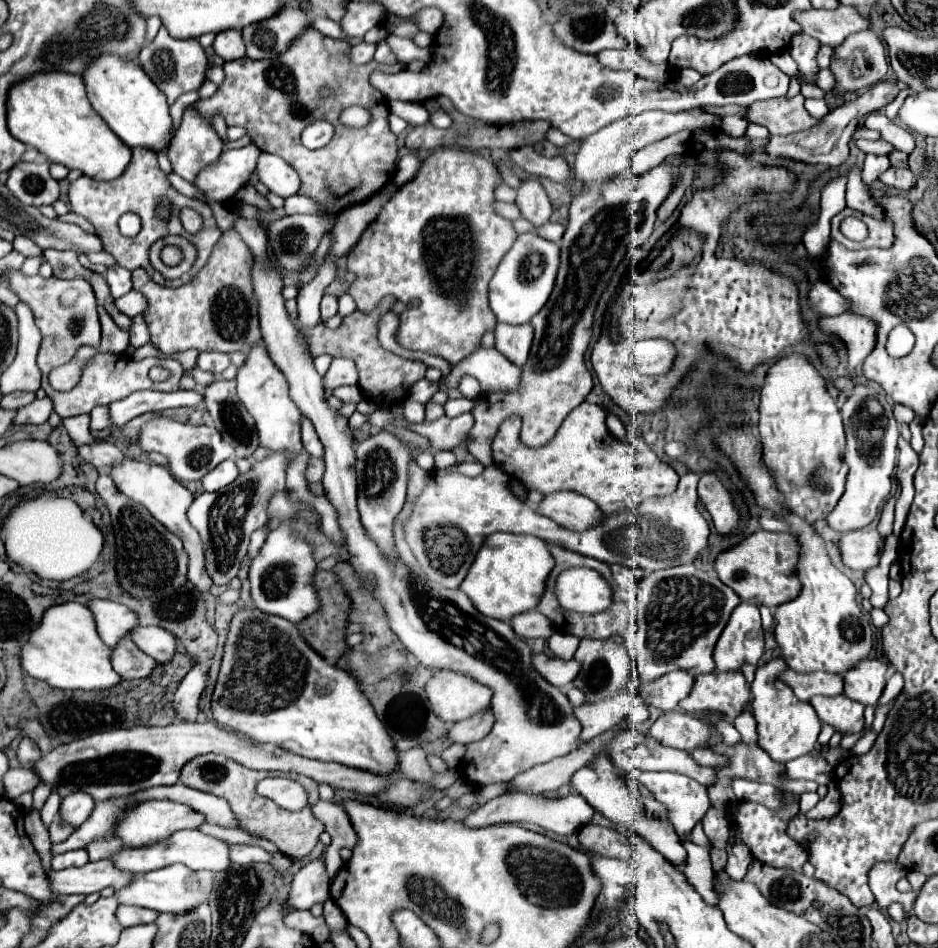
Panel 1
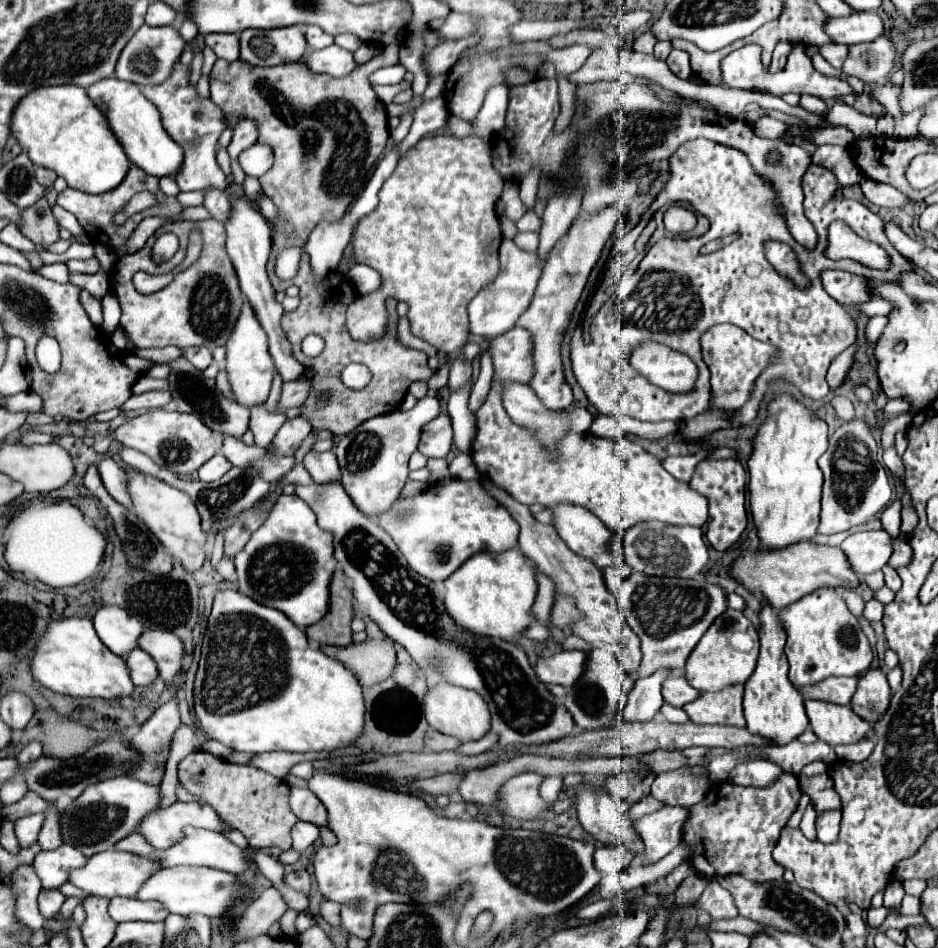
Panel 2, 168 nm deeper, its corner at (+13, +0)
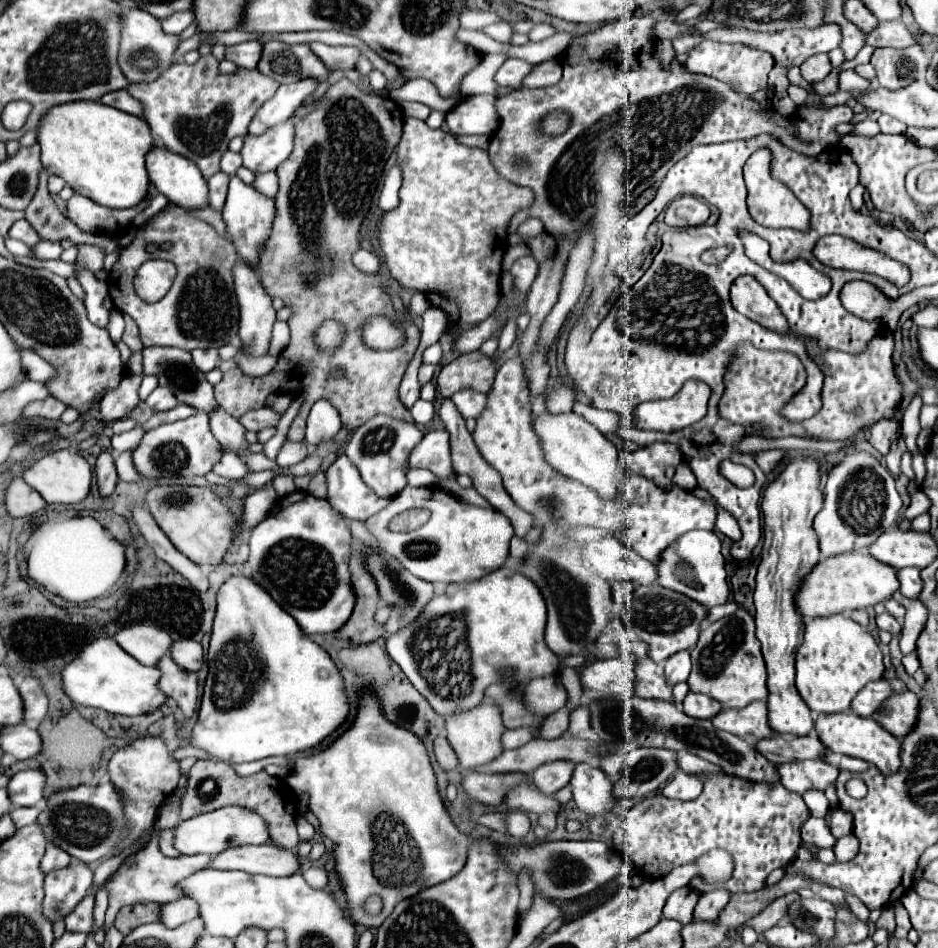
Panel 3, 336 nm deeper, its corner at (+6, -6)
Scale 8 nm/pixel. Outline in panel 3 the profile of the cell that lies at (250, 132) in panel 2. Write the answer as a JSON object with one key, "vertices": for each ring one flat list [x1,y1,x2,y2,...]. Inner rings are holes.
{"vertices":[[301,79,293,85,279,85,275,95,265,101,259,111,255,113,249,133,251,135,261,135,265,127,273,127,273,123,281,123,281,119,287,119,293,115,293,111,301,105,301,101,315,91,317,83,313,79]]}

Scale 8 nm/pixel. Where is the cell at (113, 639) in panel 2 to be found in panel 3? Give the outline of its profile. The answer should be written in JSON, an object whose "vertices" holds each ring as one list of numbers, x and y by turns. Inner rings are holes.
{"vertices":[[133,625,133,627,121,629,115,635,115,639,139,663,145,663,151,667,155,667,161,657,169,655,173,645,173,639,169,637,169,633,153,625]]}

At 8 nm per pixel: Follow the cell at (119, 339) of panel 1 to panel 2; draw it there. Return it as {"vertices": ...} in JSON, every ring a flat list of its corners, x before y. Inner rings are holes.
{"vertices":[[82,291,80,303,82,303,82,307,86,309,90,321,94,321,96,327,102,327,102,305,100,305,100,301,94,299,94,297,90,297,90,293]]}

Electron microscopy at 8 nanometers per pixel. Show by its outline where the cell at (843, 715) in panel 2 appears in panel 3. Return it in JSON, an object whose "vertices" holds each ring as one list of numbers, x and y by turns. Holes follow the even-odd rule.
{"vertices":[[845,711,841,715,819,715,815,729,825,747,829,747,829,751,833,753,863,759,875,765,883,775,893,775,901,767,901,741,895,735,889,735,889,731,873,719,859,717,853,711]]}

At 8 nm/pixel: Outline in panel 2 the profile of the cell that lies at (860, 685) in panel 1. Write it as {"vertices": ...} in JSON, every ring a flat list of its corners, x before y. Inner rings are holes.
{"vertices":[[868,669,858,675,858,687,852,697,852,711,864,721,874,723,886,711,890,701,890,687,882,669]]}

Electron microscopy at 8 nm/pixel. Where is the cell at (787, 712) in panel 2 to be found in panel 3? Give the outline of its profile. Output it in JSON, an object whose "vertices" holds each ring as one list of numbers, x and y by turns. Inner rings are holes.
{"vertices":[[795,455,787,461,785,471,779,473,763,491,763,551,757,571,755,587,755,623,757,639,763,645,763,657,767,663,767,687,769,687,769,725,775,733,807,735,813,727,809,707,795,689,795,651,803,641,805,623,797,611,795,595,803,579,819,563,819,547,813,531,813,517,823,507,823,495,819,491,819,461,813,457]]}

